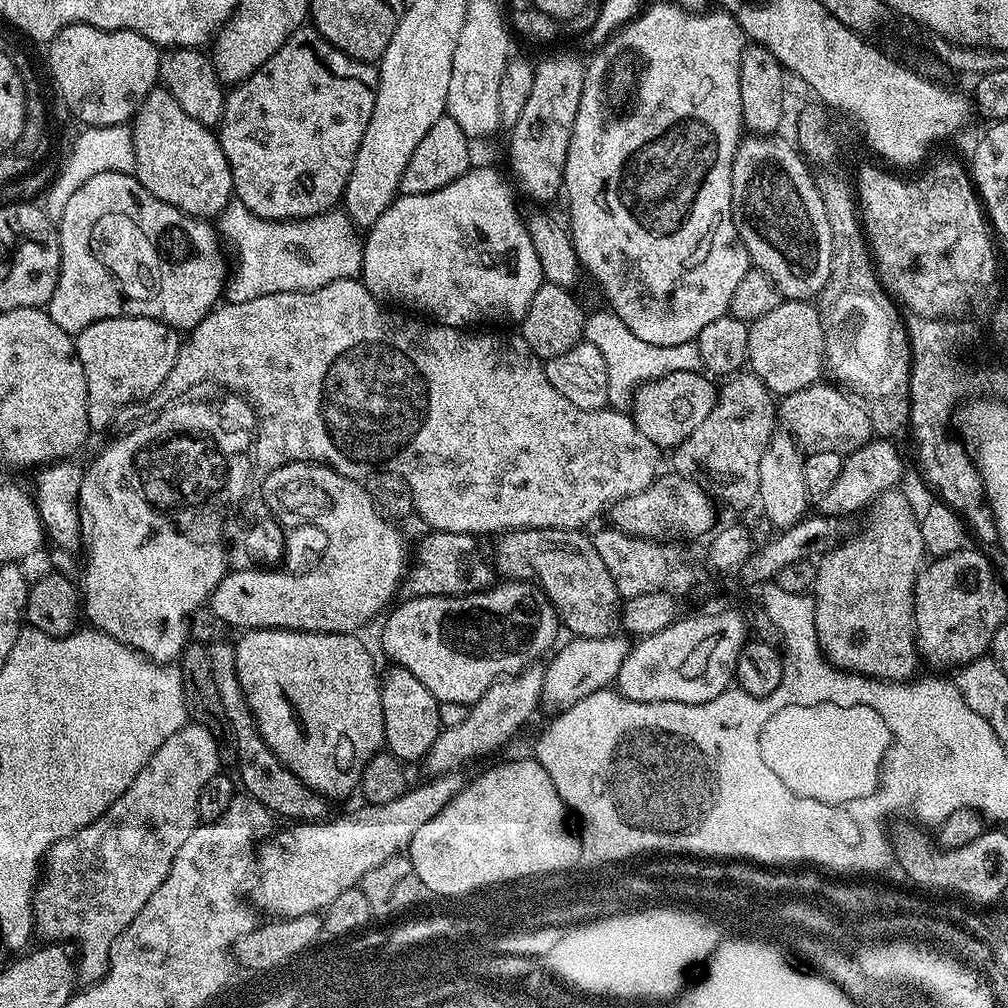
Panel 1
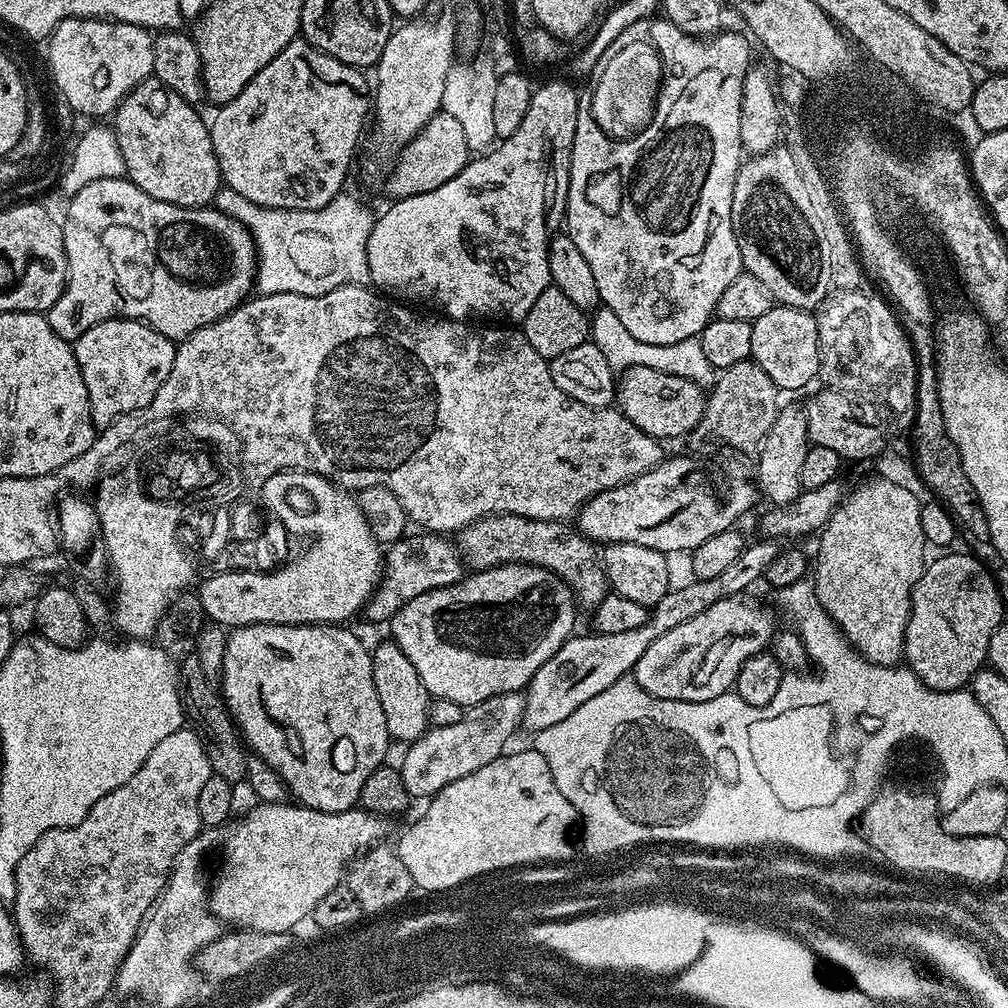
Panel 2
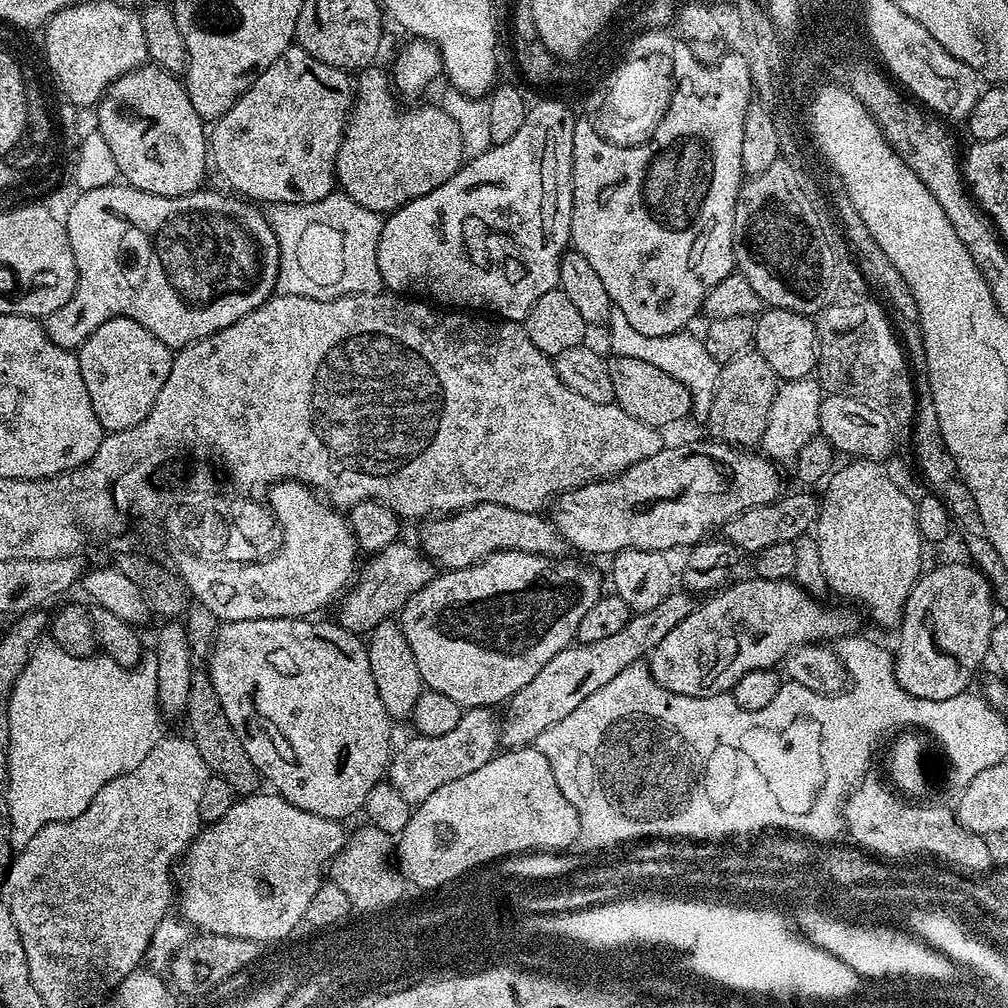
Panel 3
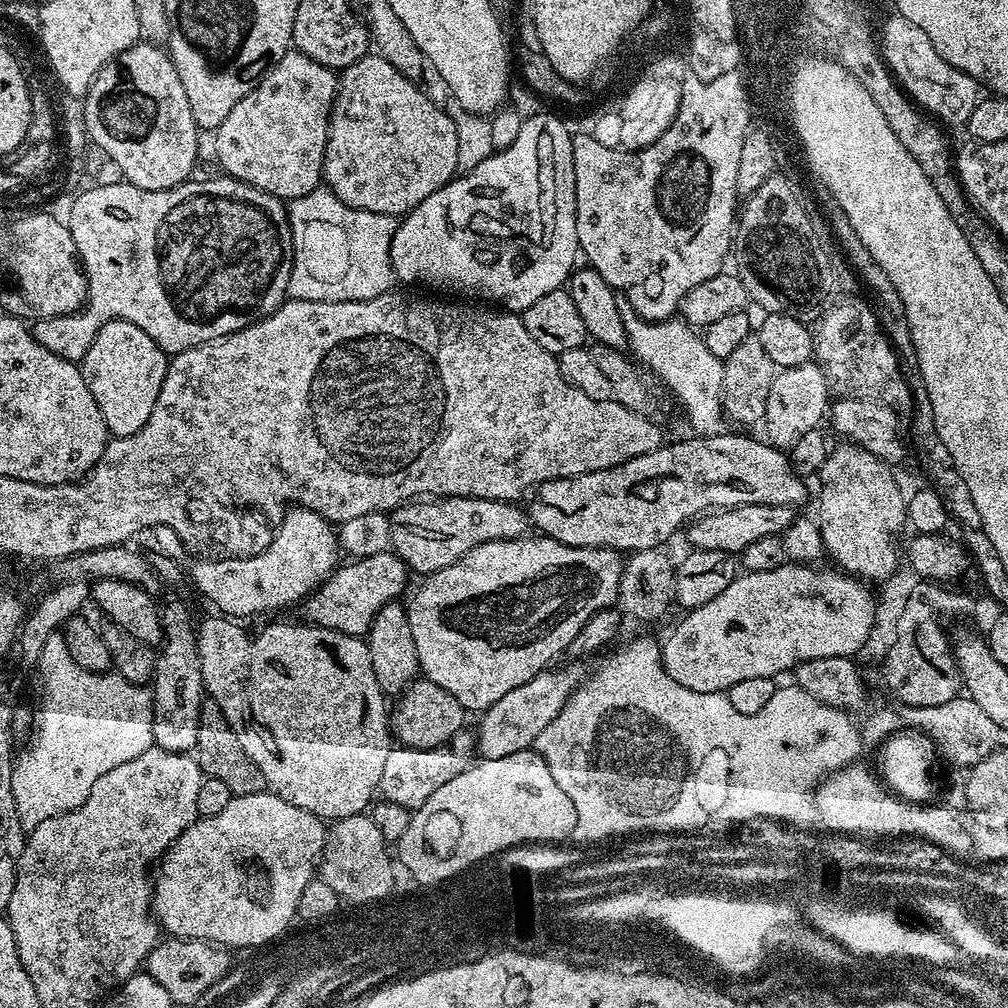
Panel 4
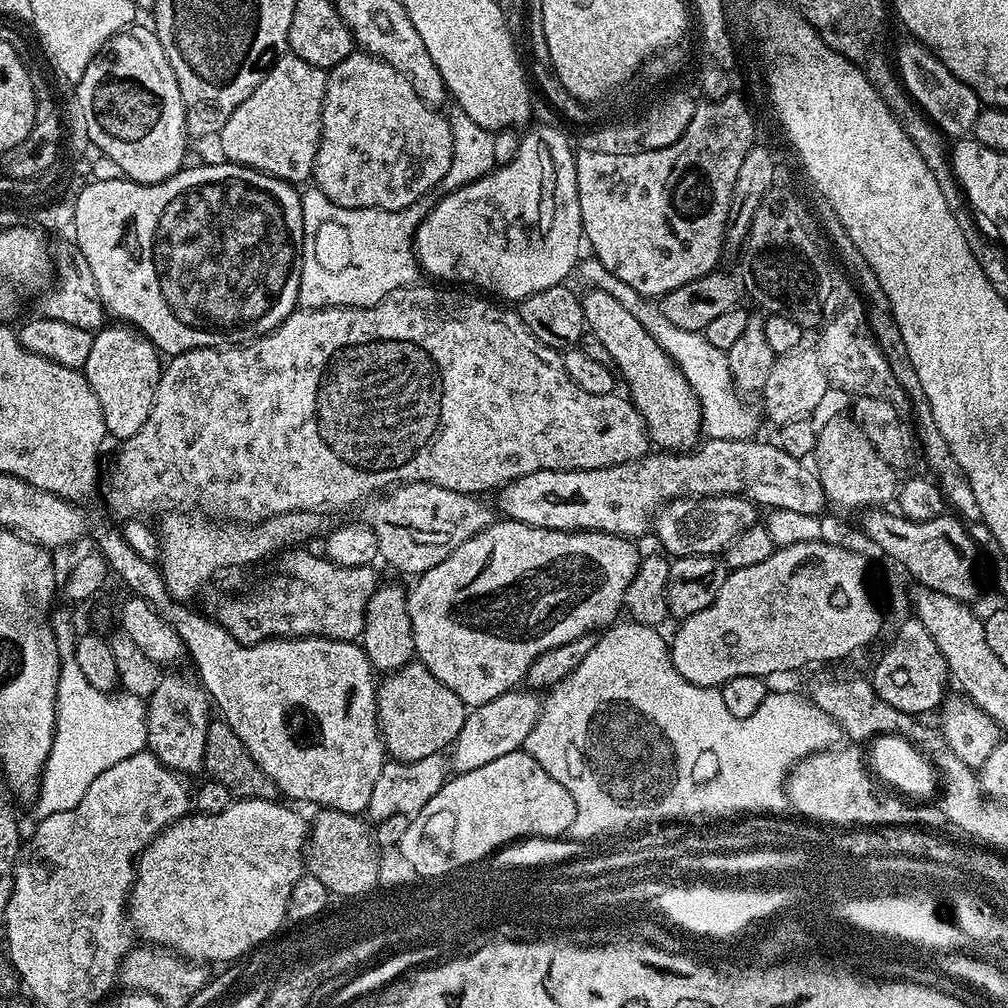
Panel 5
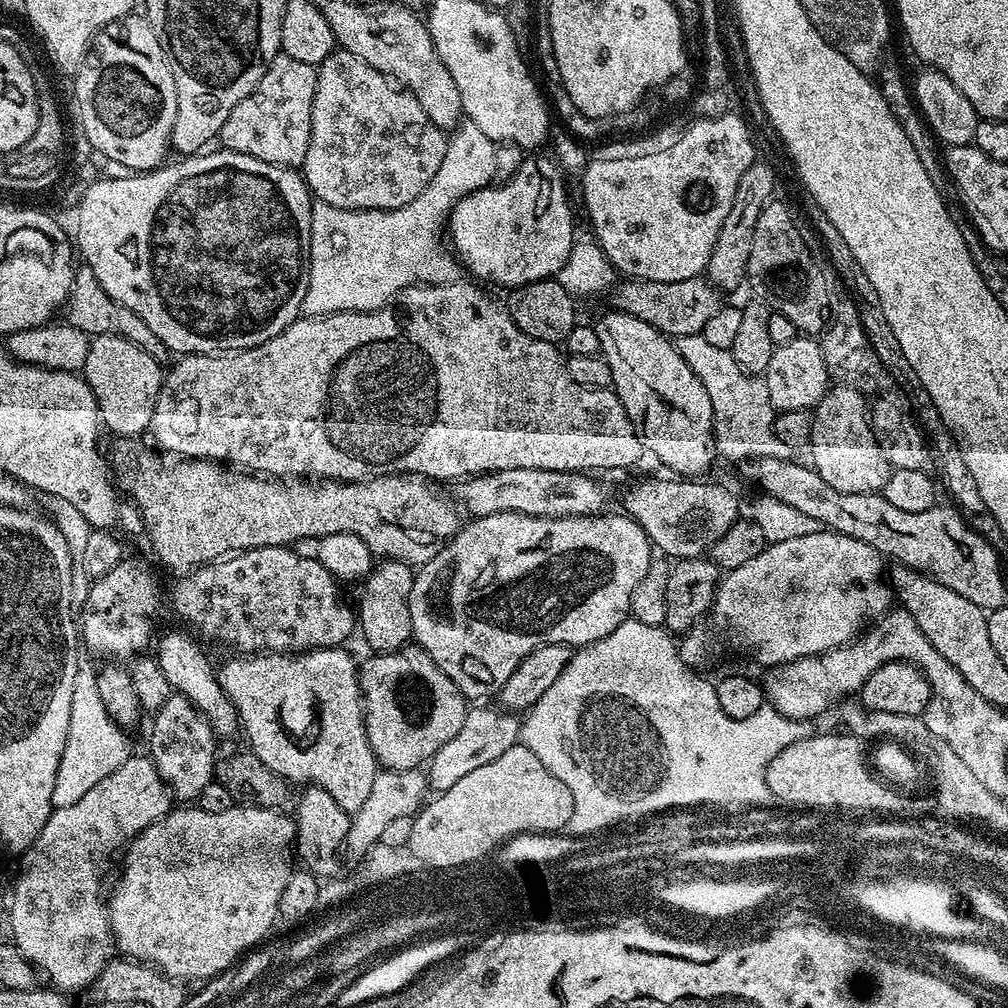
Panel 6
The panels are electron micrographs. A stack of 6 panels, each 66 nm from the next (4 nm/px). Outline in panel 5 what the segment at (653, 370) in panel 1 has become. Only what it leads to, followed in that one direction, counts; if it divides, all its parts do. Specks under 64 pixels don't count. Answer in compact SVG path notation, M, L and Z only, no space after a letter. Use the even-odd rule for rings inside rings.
M641 311L638 317L645 331L652 335L654 342L662 346L662 350L680 369L680 373L690 384L690 390L694 390L700 403L700 426L703 435L709 440L753 439L759 433L756 431L760 428L761 417L758 412L756 417L755 410L740 401L742 396L731 378L728 353L718 350L718 346L710 346L703 332L678 330L678 326L666 322L666 318L657 311Z

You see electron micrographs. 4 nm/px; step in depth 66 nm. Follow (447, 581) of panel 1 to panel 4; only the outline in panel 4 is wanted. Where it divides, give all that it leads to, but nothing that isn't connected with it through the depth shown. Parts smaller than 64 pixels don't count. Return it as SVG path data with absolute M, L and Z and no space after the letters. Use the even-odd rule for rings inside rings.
M391 550L386 552L379 552L378 554L370 554L369 556L361 556L355 562L348 563L352 564L341 563L339 566L333 568L332 572L329 573L327 577L325 577L320 587L312 592L312 594L303 601L302 607L304 607L305 614L308 615L305 616L307 623L316 624L319 626L319 628L329 628L330 630L341 632L342 634L346 634L347 636L359 636L361 638L364 638L367 637L370 626L372 625L374 618L378 614L378 610L380 610L382 606L386 606L387 604L399 601L401 599L400 595L403 594L404 587L406 587L408 584L408 576L410 577L410 570L408 567L406 567L405 564L403 564L403 562L400 561L399 556L397 556L396 553Z

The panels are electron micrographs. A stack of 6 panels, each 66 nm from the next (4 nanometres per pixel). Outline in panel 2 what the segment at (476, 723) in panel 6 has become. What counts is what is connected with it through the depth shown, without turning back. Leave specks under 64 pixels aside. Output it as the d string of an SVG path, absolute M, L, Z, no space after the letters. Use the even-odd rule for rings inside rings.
M763 538L757 541L757 544L749 543L734 566L722 570L718 578L692 578L689 579L689 584L684 584L681 588L669 587L667 594L651 609L647 624L638 626L638 630L625 630L623 634L573 635L537 670L528 684L523 695L523 727L535 734L546 730L546 726L562 722L562 718L570 718L570 714L574 714L574 710L578 710L582 702L590 702L594 694L602 694L602 690L614 686L614 682L625 679L635 669L642 654L646 654L651 644L665 636L669 630L680 628L682 622L696 620L698 614L710 610L710 606L720 604L722 598L747 593L747 588L763 577L766 566L770 566L770 562L774 562L774 558L782 550L777 541Z

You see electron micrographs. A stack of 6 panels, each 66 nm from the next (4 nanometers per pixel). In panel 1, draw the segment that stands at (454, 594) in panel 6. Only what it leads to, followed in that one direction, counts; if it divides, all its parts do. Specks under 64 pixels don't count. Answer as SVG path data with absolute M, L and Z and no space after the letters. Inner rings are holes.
M508 578L493 583L487 592L472 592L468 596L413 596L400 601L400 605L397 603L383 617L380 648L392 659L395 667L410 670L410 674L414 674L414 678L418 678L418 682L422 682L422 686L441 702L475 704L495 680L514 676L539 661L536 659L557 643L556 631L562 628L560 617L543 588L527 580Z

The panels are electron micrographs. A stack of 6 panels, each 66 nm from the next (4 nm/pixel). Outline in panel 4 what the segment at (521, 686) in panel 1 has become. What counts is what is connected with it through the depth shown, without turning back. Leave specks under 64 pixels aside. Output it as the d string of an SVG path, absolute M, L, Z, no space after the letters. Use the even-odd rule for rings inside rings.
M461 730L452 737L450 746L442 748L405 748L403 746L393 746L389 756L386 758L385 766L380 779L379 795L385 800L400 804L403 808L415 810L424 805L426 798L434 794L434 790L439 790L450 782L450 778L458 778L473 763L474 749L476 747L476 737L471 731Z

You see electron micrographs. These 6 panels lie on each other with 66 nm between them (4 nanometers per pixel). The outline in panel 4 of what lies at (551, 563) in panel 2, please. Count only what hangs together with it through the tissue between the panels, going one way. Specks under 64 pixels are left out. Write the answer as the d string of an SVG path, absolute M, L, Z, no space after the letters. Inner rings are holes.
M445 496L401 504L390 519L393 523L391 551L413 573L423 574L454 566L458 558L470 554L474 546L482 546L482 542L513 540L530 528L527 511L519 503L473 496Z

